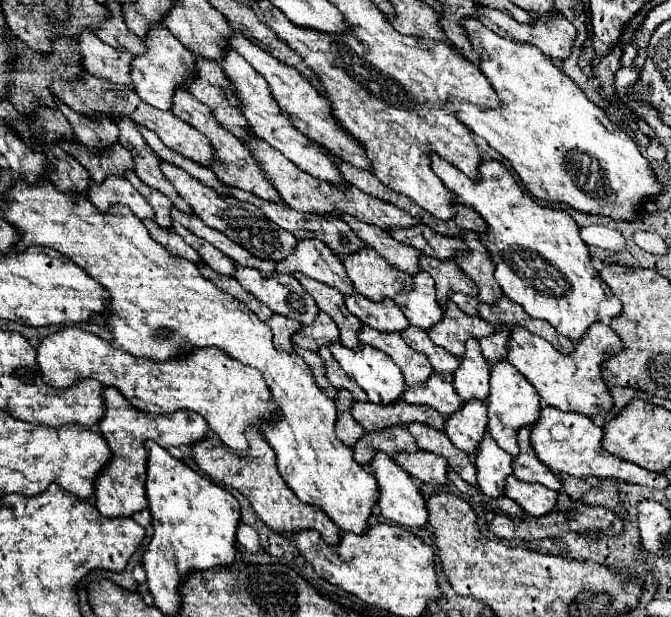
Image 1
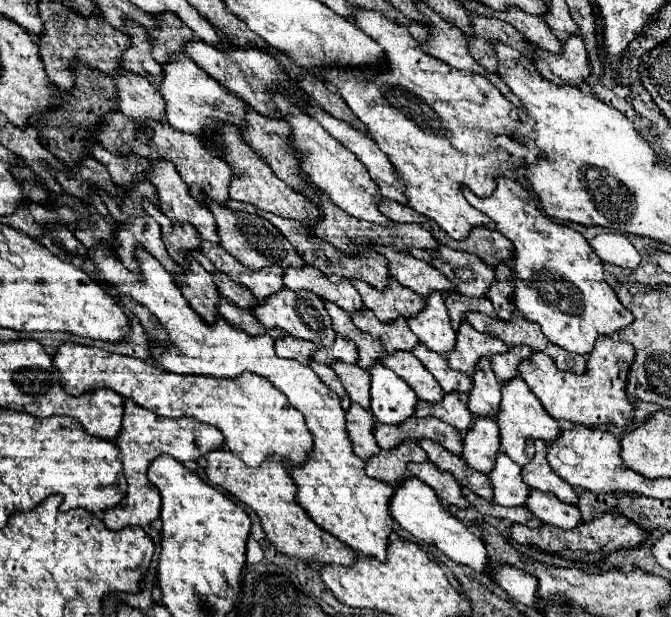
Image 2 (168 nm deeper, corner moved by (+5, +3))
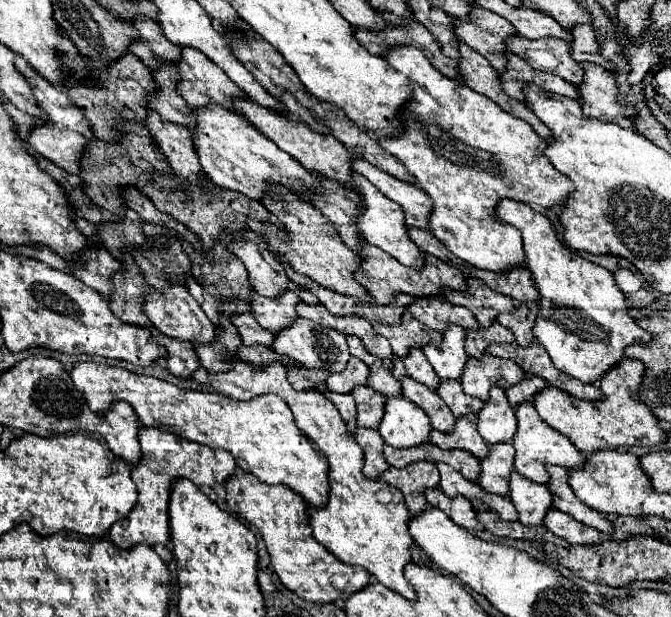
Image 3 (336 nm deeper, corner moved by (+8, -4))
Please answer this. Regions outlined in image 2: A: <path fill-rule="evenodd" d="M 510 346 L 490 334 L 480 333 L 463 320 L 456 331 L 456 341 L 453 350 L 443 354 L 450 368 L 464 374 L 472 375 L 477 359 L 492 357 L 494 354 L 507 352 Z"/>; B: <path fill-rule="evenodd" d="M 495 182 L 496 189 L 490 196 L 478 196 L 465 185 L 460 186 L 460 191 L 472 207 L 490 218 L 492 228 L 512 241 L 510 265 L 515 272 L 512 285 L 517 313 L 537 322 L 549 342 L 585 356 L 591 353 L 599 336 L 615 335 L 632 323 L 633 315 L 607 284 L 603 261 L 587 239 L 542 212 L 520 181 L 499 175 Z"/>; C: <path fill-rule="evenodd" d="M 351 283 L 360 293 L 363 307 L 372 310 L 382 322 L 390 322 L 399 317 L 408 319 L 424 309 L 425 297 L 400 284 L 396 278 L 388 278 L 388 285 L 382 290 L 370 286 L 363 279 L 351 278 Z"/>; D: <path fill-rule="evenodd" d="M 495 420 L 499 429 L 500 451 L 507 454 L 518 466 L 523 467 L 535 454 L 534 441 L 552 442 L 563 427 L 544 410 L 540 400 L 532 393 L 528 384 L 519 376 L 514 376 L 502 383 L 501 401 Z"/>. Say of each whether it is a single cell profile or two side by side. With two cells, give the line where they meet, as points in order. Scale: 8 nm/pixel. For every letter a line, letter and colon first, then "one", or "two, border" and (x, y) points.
A: one
B: one
C: one
D: one

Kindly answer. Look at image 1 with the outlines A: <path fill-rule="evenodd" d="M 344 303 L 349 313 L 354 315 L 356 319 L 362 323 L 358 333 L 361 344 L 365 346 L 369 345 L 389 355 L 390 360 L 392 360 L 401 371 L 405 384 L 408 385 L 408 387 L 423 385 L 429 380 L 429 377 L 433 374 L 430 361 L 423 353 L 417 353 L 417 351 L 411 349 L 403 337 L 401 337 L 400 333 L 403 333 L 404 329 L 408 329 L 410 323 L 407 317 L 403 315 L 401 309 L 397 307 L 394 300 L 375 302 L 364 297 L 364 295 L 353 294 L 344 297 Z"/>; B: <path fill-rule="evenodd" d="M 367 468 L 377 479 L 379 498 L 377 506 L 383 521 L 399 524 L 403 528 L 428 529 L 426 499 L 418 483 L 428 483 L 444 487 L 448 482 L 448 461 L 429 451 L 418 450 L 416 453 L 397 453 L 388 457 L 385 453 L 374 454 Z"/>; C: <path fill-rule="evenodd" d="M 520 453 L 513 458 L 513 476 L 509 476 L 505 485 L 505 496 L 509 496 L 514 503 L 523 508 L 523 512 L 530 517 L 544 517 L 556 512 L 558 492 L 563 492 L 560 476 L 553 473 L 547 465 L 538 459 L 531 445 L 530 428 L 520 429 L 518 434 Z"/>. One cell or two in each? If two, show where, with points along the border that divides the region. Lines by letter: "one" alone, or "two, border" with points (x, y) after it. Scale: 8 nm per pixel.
A: two, border (362, 325), (367, 325), (380, 332), (399, 333)
B: two, border (393, 457), (405, 470), (417, 483)
C: two, border (513, 476), (526, 482), (539, 482), (557, 492)

